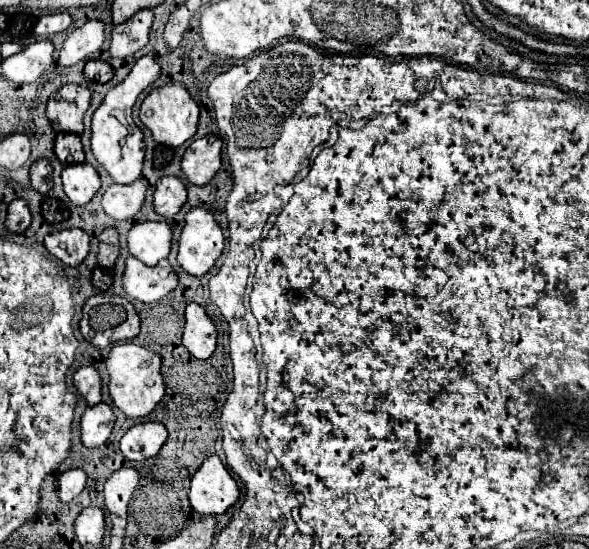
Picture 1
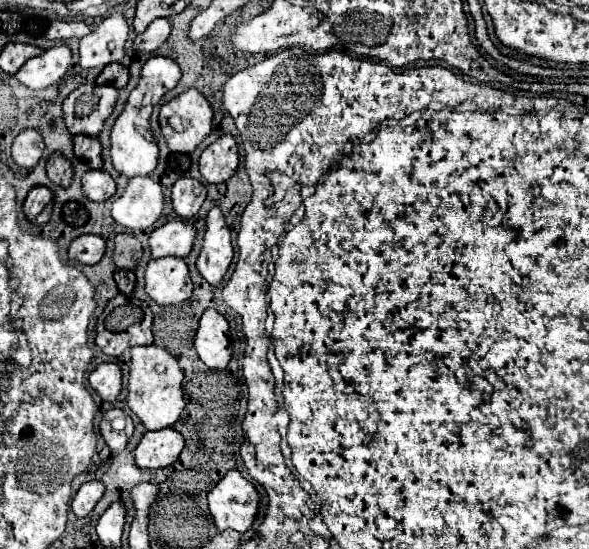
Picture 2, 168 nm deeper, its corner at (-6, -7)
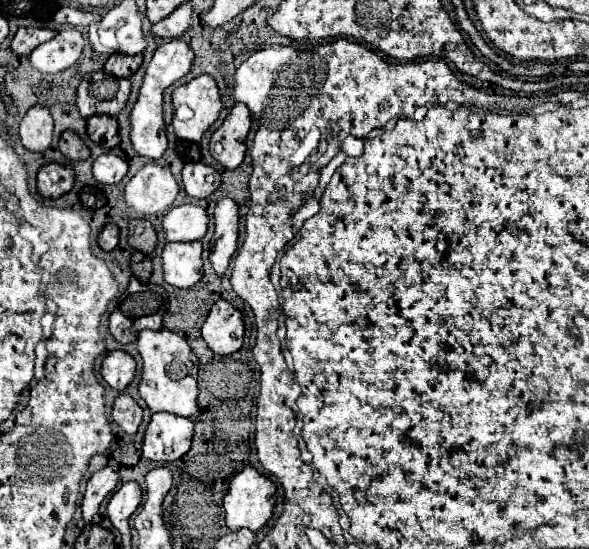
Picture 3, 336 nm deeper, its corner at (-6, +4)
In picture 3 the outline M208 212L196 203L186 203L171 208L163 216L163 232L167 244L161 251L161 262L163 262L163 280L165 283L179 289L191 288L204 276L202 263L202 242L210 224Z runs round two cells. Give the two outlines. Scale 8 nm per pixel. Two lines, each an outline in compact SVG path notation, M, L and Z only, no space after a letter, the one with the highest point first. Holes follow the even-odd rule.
M196 203L171 208L163 216L163 232L167 242L201 241L210 224L208 212Z
M167 242L161 251L163 280L179 289L191 288L204 276L202 242Z

